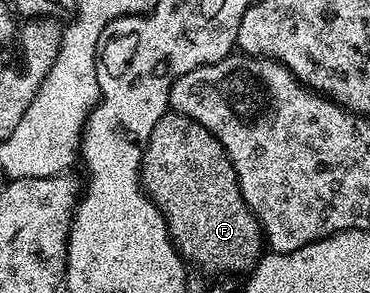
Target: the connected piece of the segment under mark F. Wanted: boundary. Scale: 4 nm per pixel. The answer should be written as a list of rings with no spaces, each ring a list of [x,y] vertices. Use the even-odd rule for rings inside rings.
[[[176,112],[162,116],[141,161],[141,187],[169,225],[177,253],[204,275],[241,276],[262,258],[261,226],[239,192],[237,173],[223,144],[203,124]]]

